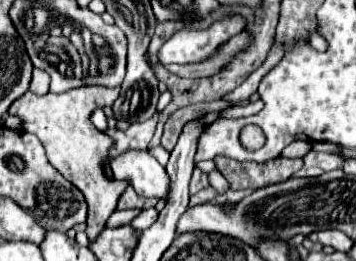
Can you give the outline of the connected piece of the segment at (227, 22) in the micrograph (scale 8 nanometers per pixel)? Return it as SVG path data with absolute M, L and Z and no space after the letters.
M224 17L204 31L178 31L160 49L158 57L164 65L168 63L194 63L212 55L220 43L244 29L242 17Z

